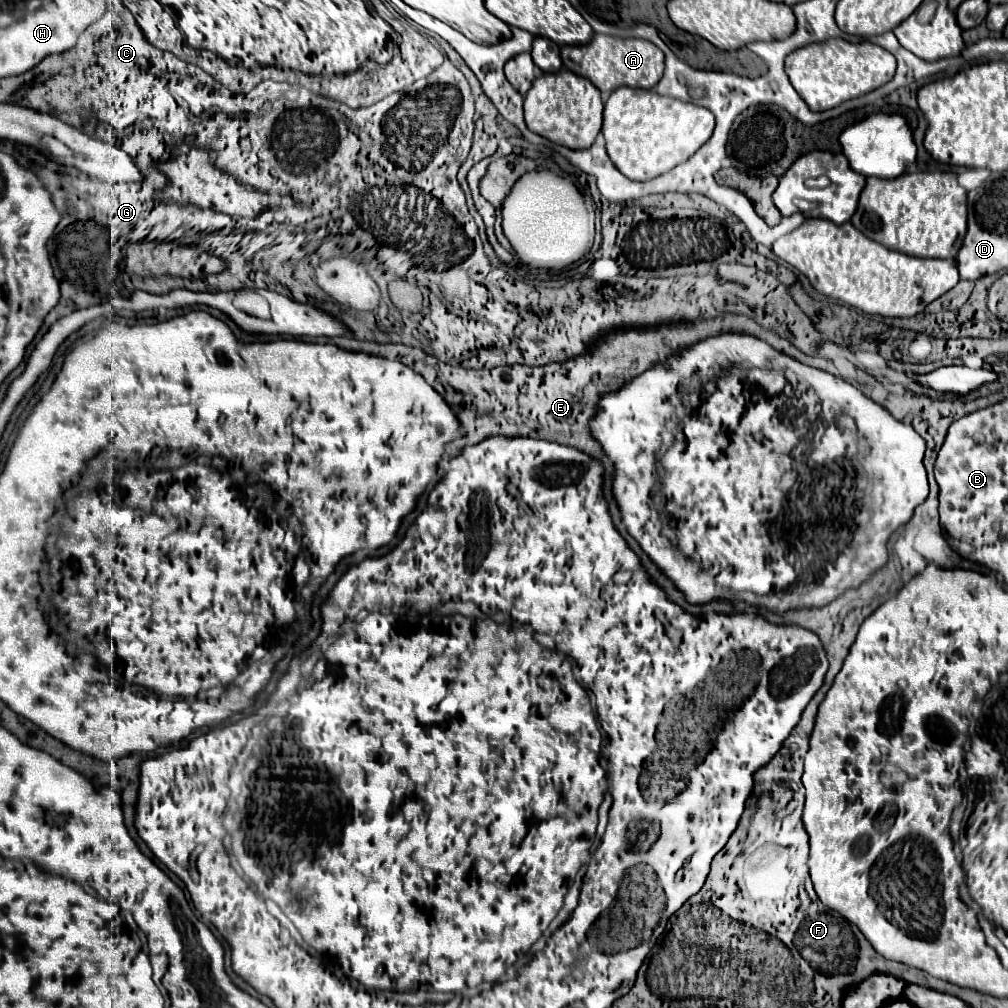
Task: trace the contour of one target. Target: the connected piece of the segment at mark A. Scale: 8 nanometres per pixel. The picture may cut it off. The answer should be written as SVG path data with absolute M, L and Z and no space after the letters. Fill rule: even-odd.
M595 35L587 45L561 47L563 65L589 79L599 91L611 93L617 87L655 89L663 75L663 51L645 39L621 39L613 35Z

